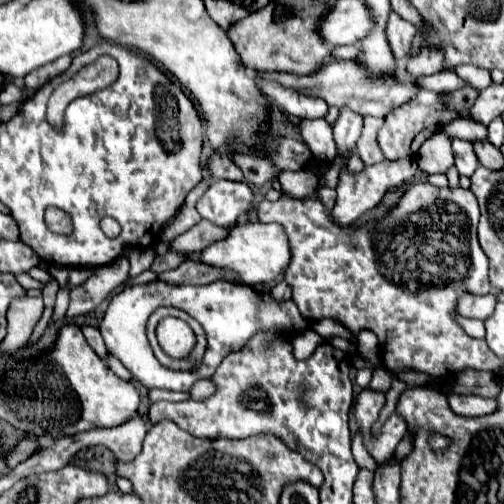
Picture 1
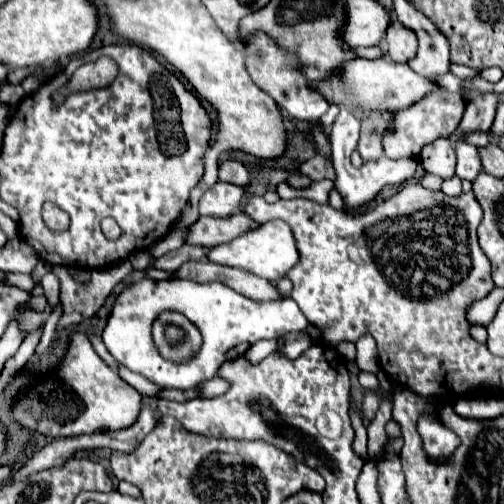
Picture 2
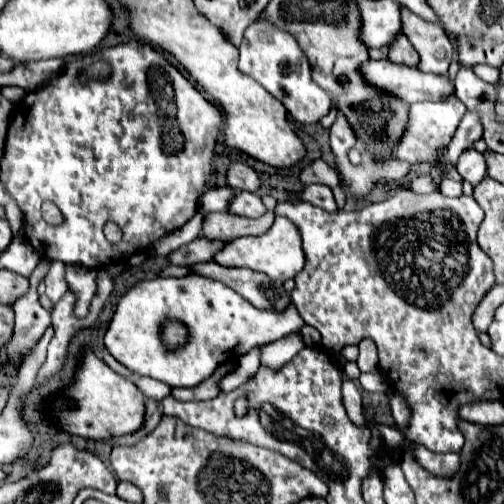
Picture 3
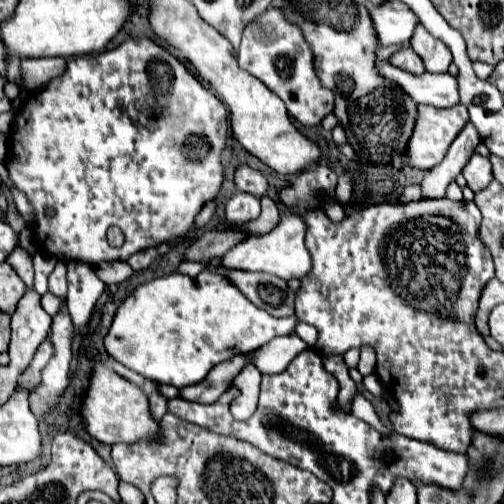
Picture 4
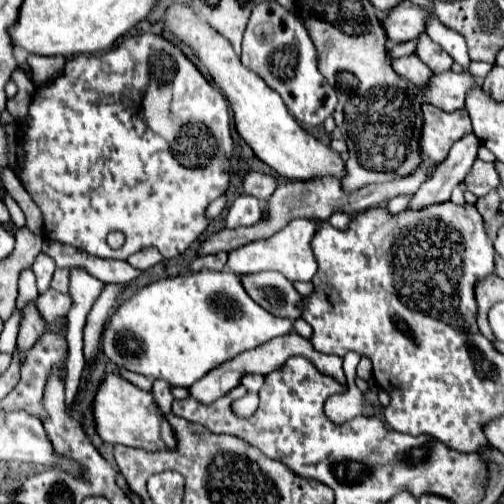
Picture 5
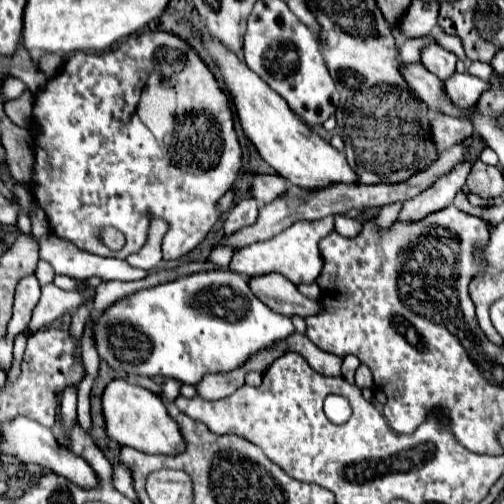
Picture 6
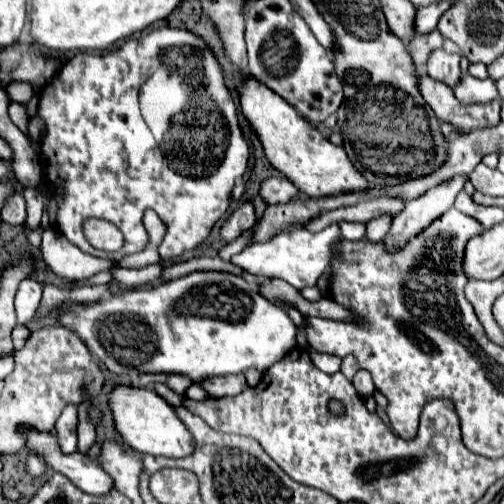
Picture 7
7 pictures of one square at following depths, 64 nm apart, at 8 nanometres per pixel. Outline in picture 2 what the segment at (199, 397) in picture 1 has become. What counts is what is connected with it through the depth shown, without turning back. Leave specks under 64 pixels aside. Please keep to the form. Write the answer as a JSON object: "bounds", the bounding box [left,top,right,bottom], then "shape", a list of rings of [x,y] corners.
{"bounds":[200,376,230,398],"shape":[[[215,376],[215,378],[206,381],[206,383],[200,384],[200,397],[201,398],[212,398],[217,395],[221,395],[227,392],[230,384],[224,379]]]}

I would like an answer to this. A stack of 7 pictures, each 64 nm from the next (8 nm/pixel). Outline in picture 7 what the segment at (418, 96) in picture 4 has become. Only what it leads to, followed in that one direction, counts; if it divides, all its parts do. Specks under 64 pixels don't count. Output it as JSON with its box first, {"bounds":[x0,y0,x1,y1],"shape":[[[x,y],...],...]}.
{"bounds":[454,76,500,104],"shape":[[[464,76],[464,80],[454,88],[454,94],[462,104],[488,104],[500,98],[494,80],[478,80],[472,76]]]}

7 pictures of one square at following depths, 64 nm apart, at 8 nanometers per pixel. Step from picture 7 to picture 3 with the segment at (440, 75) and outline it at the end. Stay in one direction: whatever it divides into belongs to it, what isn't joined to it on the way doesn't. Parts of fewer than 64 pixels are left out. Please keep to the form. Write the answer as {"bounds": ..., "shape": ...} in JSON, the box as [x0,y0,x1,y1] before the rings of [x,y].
{"bounds":[404,8,452,74],"shape":[[[404,8],[404,16],[408,16],[408,40],[420,54],[418,70],[432,72],[432,74],[446,74],[448,66],[452,62],[452,44],[446,36],[446,32],[440,26],[428,24],[426,20],[420,20],[420,16],[410,14]]]}

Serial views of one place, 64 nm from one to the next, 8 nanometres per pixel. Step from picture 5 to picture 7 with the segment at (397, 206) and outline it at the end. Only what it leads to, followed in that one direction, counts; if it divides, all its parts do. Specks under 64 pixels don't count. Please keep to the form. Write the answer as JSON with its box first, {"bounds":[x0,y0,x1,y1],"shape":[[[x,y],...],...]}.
{"bounds":[366,216,390,242],"shape":[[[380,216],[380,220],[372,220],[366,224],[366,240],[368,242],[380,242],[386,234],[388,234],[388,228],[390,228],[390,222],[388,216]]]}

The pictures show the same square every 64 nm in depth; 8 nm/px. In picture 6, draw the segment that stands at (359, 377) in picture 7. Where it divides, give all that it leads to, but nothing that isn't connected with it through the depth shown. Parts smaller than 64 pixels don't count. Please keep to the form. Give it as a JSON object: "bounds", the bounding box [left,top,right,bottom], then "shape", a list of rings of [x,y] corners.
{"bounds":[356,366,374,388],"shape":[[[360,366],[358,370],[356,370],[356,386],[358,388],[372,388],[374,386],[374,382],[372,382],[372,372],[370,372],[370,368],[368,366]]]}

